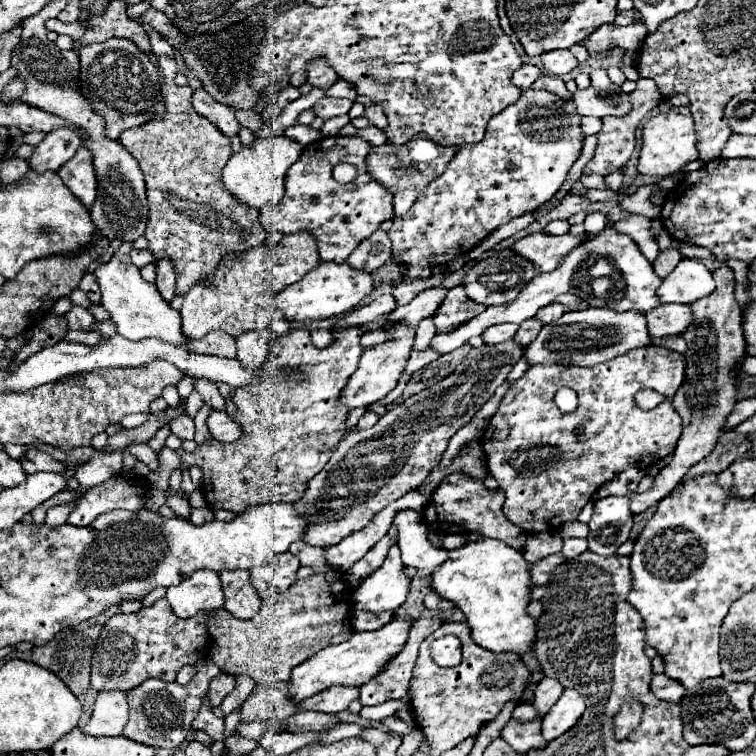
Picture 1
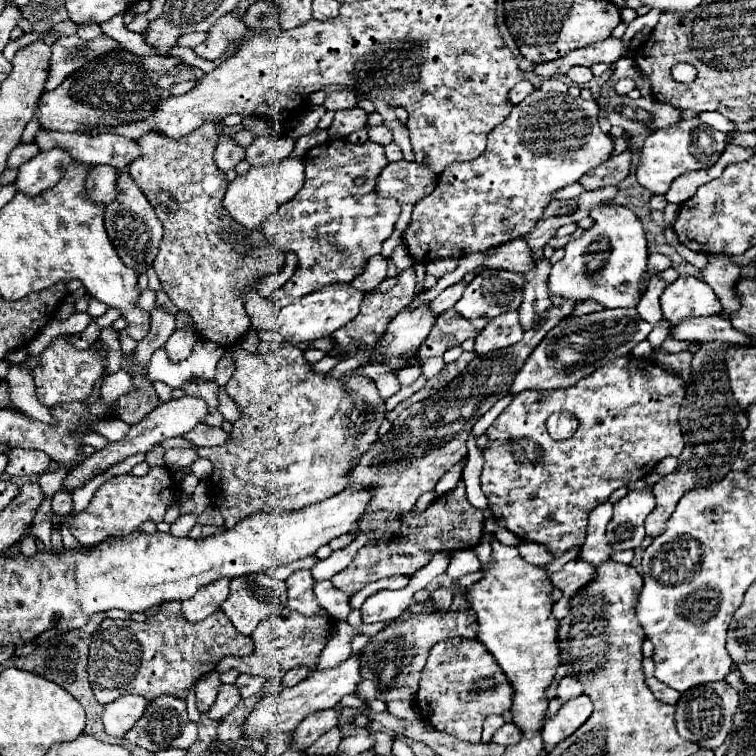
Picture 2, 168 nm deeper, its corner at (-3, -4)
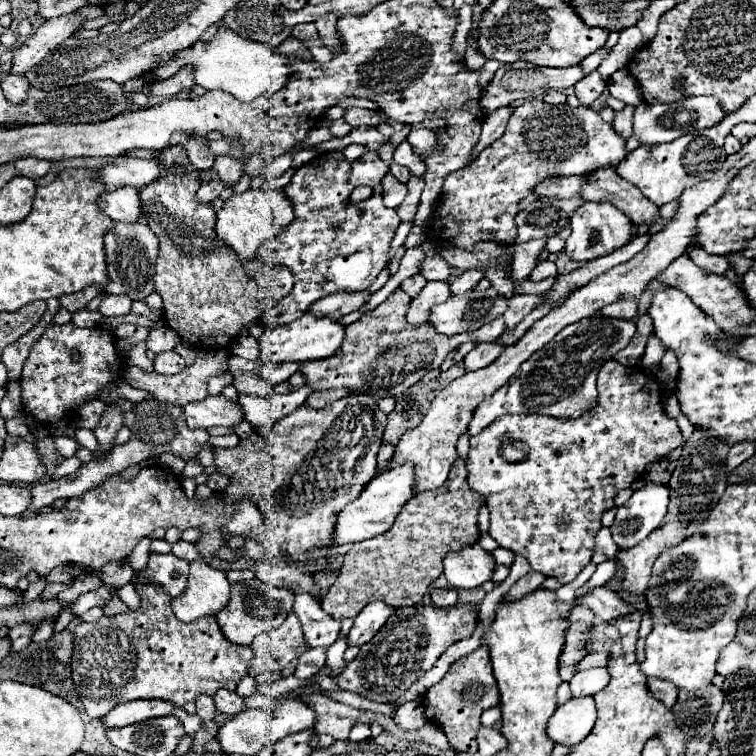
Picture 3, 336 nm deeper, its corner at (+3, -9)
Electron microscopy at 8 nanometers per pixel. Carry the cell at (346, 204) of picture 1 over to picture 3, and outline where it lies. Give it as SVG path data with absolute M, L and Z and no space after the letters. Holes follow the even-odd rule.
M323 152L305 168L295 170L285 194L295 204L295 220L277 238L261 246L265 264L281 264L295 276L291 294L261 314L265 328L285 326L301 318L307 308L335 292L361 292L387 266L391 240L401 220L395 210L387 208L381 198L381 178L389 166L377 152L365 152L357 160L347 160L343 152ZM357 186L369 186L375 194L359 204L347 204Z

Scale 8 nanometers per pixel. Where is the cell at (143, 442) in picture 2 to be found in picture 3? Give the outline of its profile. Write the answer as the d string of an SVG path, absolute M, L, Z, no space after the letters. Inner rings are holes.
M207 396L201 402L185 406L185 420L189 428L211 428L211 426L237 426L245 420L239 402L227 400L225 396Z

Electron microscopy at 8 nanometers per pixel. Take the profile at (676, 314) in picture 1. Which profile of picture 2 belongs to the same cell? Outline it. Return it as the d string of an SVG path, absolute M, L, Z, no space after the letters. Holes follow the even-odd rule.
M719 315L713 317L687 317L671 327L671 337L679 341L703 343L711 339L727 341L731 345L751 345L751 339L737 329L733 329L729 319Z

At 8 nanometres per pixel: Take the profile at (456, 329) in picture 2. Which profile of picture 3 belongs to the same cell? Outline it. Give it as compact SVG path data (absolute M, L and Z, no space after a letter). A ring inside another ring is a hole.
M397 288L379 308L365 314L363 322L357 320L345 330L343 344L339 346L337 354L333 354L333 358L299 364L299 372L305 376L305 384L315 392L349 388L351 394L373 394L373 398L377 400L387 396L397 398L405 388L417 384L427 370L439 368L445 356L451 350L455 350L459 344L493 342L505 332L505 320L501 316L481 326L479 330L471 330L469 334L457 334L457 336L445 338L437 334L429 324L421 324L421 326L407 324L405 314L407 314L409 302L411 298L401 288ZM405 332L411 332L411 336L405 336Z

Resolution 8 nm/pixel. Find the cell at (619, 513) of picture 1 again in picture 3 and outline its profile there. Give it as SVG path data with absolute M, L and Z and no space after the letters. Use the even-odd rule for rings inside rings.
M647 484L617 508L615 522L611 526L613 540L619 548L637 546L645 540L667 514L669 486L667 484Z

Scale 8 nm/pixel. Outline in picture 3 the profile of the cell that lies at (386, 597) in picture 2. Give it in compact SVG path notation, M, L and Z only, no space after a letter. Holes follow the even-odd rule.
M371 602L369 606L365 606L361 610L361 614L355 618L355 624L353 624L351 632L349 632L347 644L349 646L367 644L379 632L379 628L387 622L387 618L393 612L395 610L389 610L389 606L385 606L383 602Z

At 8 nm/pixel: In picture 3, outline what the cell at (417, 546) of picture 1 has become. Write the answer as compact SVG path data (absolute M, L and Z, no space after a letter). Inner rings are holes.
M473 544L461 552L457 550L447 554L443 565L443 574L453 588L477 588L493 578L497 562L491 552Z

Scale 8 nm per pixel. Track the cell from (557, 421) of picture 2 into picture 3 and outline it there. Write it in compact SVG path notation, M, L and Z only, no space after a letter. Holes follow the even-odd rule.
M593 316L567 326L563 334L581 334L581 346L573 346L571 338L567 336L557 336L553 342L549 342L549 346L537 350L537 354L527 358L505 386L487 396L475 408L467 432L475 436L505 414L547 414L557 418L577 418L593 410L597 406L595 380L599 368L629 344L635 330L637 328L631 320L615 320L605 316L601 316L601 322Z

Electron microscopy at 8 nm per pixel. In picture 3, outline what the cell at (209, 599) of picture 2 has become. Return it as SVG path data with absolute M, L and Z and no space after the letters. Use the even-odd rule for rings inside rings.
M205 560L191 562L187 586L181 596L173 598L173 614L183 622L213 616L229 602L229 582L225 572L209 566Z

